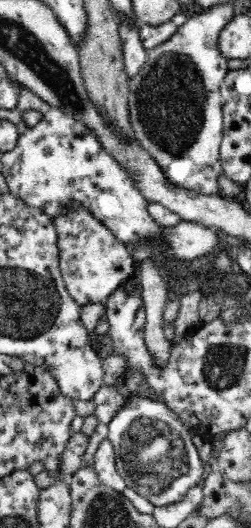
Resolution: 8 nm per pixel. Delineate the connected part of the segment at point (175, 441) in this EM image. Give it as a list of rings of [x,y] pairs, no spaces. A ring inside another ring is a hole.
[[[133,394],[127,397],[107,426],[107,439],[115,453],[116,469],[126,486],[154,506],[177,503],[190,488],[202,486],[207,470],[201,464],[184,422],[167,405],[142,394]]]

